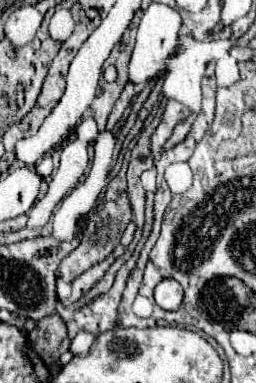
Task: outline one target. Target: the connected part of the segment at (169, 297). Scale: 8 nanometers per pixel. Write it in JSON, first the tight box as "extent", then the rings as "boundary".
{"extent":[155,278,183,310],"boundary":[[[165,278],[155,286],[155,302],[163,310],[177,310],[183,300],[183,288],[177,280]]]}

